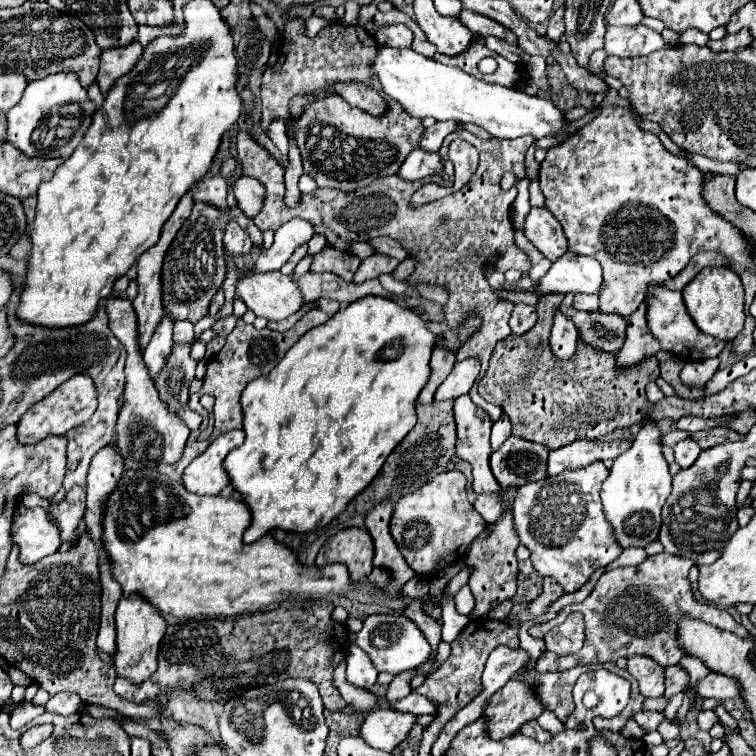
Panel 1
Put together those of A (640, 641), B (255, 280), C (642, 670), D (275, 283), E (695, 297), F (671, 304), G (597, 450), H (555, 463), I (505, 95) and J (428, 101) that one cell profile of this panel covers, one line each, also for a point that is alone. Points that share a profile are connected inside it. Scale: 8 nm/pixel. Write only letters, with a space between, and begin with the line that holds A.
A
B D
C
E
F
G H
I J

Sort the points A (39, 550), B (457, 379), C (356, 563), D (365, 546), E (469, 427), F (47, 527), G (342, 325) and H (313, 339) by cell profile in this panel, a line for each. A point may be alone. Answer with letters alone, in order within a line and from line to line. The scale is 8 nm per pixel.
A F
B
C D
E
G H

